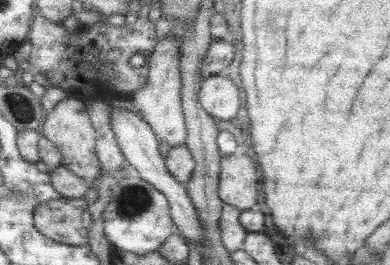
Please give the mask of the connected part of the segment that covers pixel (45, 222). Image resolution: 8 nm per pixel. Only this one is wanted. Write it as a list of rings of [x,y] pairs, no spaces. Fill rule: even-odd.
[[[48,200],[48,202],[43,202],[35,208],[33,223],[36,230],[56,242],[66,243],[70,246],[82,246],[89,244],[87,229],[82,227],[82,212],[82,207],[72,206],[67,200]]]

